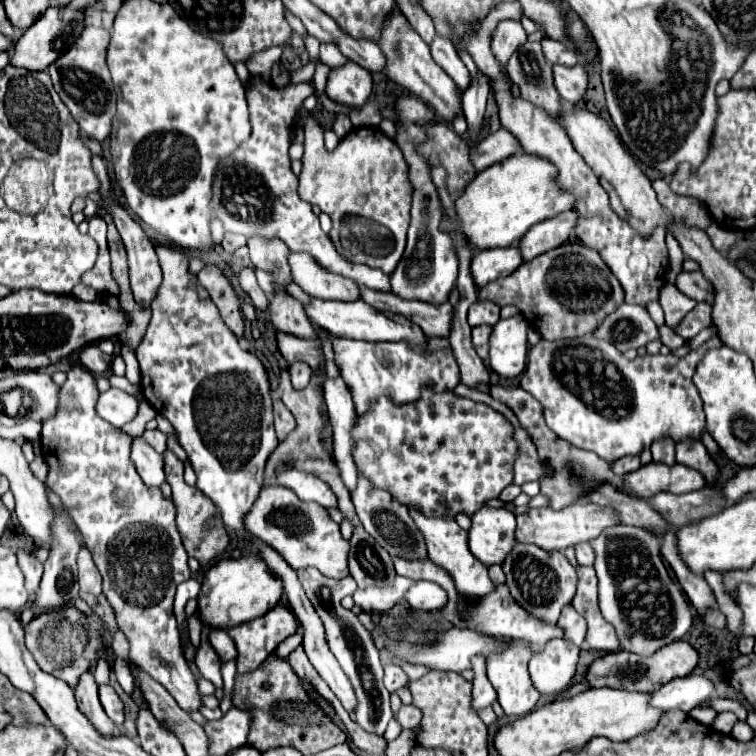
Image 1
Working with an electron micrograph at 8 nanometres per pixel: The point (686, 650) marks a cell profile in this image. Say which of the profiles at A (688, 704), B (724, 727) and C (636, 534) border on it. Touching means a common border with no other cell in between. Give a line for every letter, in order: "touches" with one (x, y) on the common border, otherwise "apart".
A: touches (670, 680)
B: apart
C: touches (653, 653)

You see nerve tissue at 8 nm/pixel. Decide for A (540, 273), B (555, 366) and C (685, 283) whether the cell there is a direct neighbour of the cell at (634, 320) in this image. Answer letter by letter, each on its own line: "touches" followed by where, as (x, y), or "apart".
A: touches (604, 317)
B: touches (609, 342)
C: apart

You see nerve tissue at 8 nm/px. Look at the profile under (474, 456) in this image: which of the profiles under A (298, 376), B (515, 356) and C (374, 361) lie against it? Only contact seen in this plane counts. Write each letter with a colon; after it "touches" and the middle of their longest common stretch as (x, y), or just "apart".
A: apart
B: apart
C: touches (405, 403)

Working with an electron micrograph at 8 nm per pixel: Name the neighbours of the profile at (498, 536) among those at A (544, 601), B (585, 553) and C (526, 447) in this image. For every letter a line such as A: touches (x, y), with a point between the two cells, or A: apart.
A: touches (507, 553)
B: apart
C: apart

